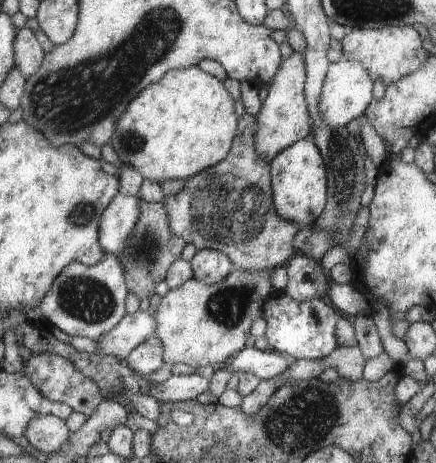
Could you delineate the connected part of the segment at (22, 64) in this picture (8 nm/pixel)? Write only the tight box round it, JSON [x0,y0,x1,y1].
[16,28,45,77]

